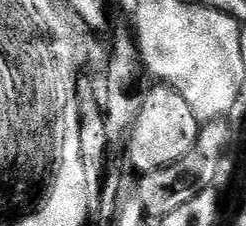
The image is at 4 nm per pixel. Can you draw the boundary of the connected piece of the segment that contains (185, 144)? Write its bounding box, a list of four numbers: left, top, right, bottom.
[125,86,201,173]

